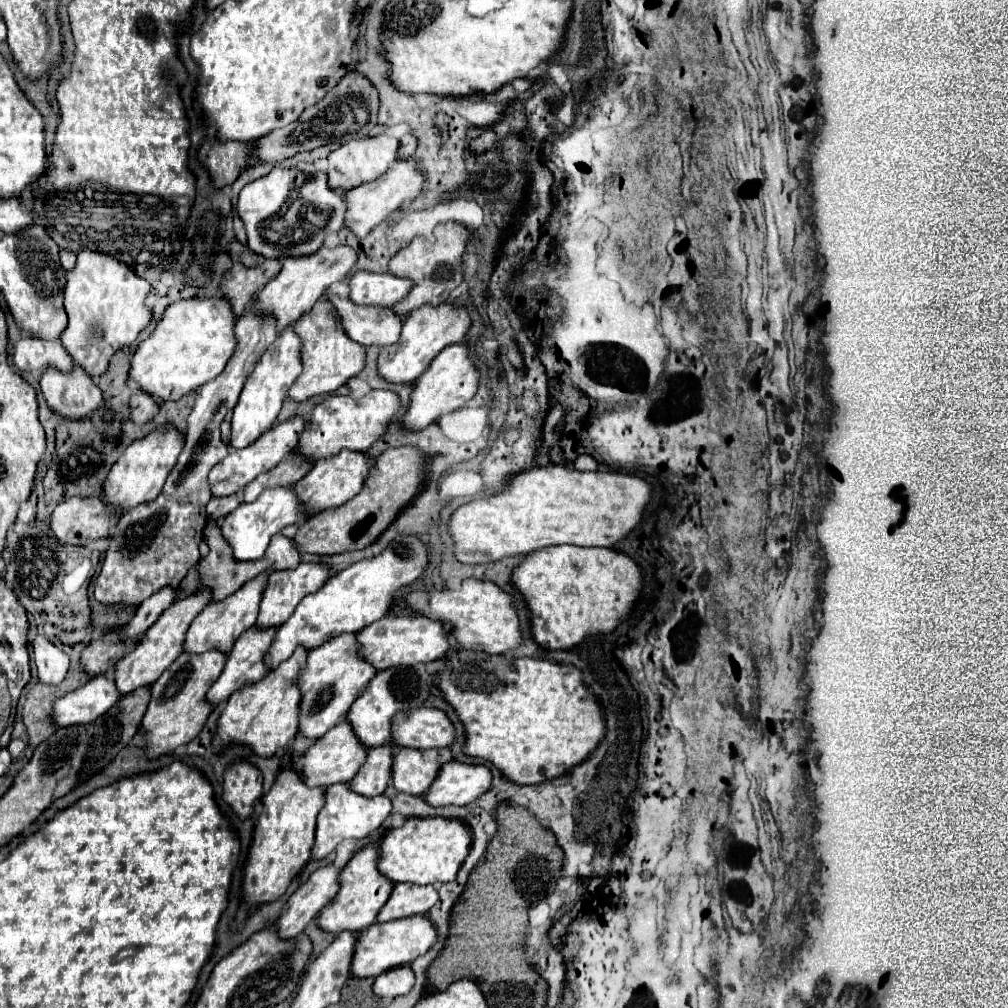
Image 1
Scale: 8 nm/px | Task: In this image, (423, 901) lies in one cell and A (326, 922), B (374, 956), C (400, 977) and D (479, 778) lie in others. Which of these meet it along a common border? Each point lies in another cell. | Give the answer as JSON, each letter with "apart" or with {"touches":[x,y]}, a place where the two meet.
{"A":{"touches":[384,903]},"B":{"touches":[401,917]},"C":"apart","D":"apart"}

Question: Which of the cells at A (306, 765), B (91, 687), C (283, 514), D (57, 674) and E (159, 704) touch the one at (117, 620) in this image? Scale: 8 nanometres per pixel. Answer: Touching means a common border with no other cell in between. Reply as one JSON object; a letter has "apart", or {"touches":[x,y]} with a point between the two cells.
{"A":"apart","B":"apart","C":"apart","D":"apart","E":"apart"}

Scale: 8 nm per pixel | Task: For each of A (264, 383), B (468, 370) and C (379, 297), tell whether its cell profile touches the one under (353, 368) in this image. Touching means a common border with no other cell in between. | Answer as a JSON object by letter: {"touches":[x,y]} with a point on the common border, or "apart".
{"A":{"touches":[299,358]},"B":"apart","C":"apart"}

